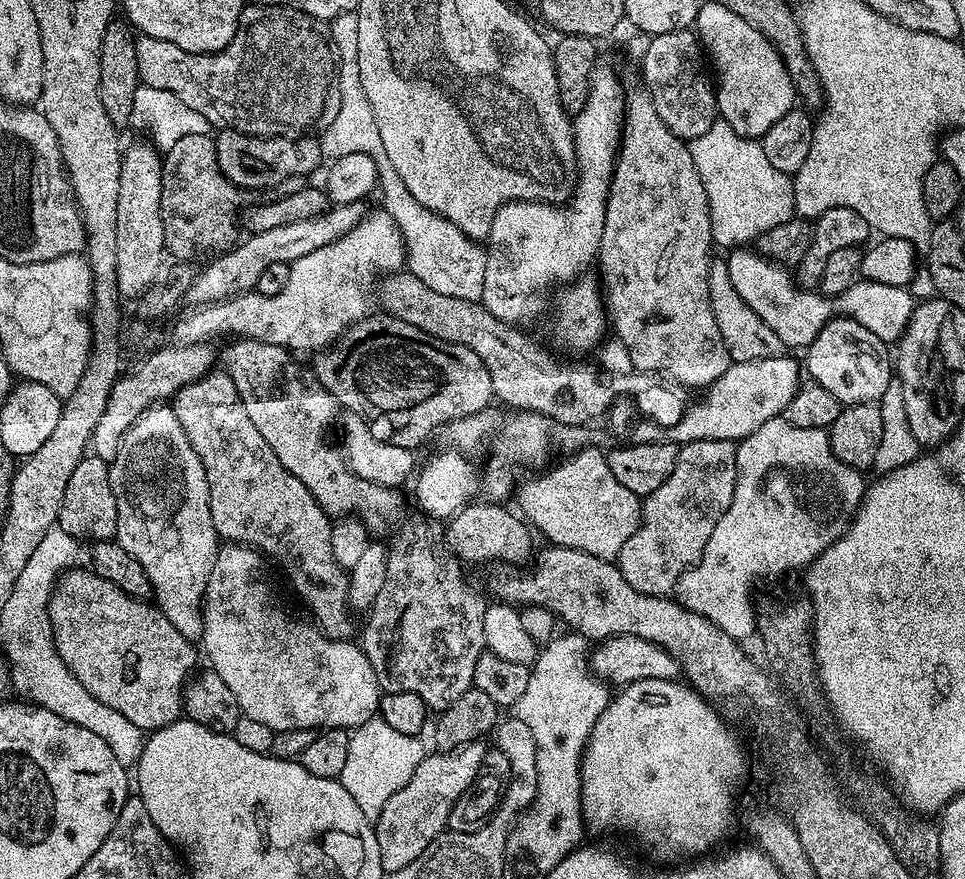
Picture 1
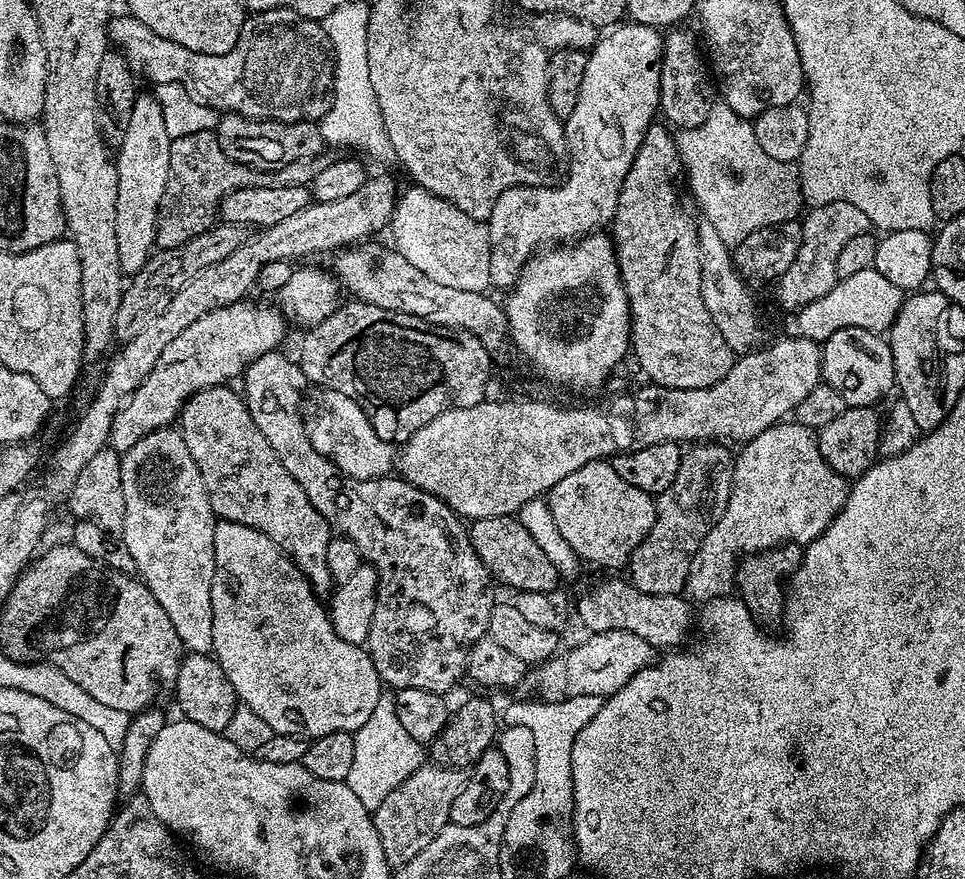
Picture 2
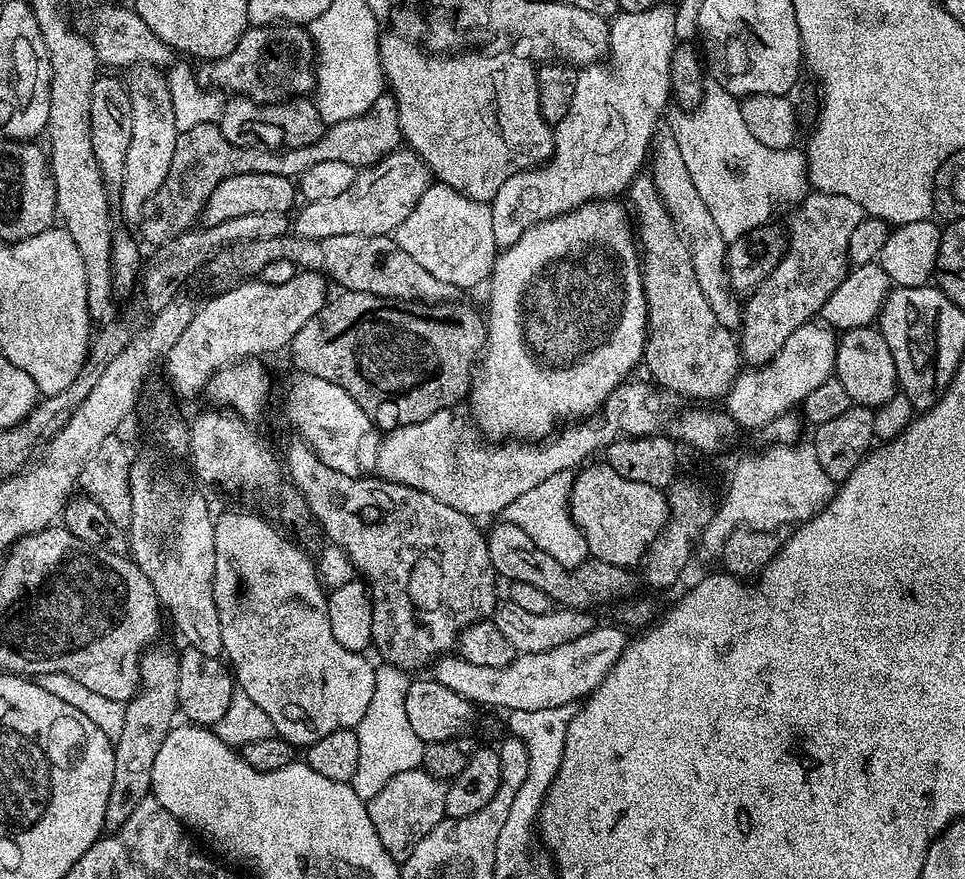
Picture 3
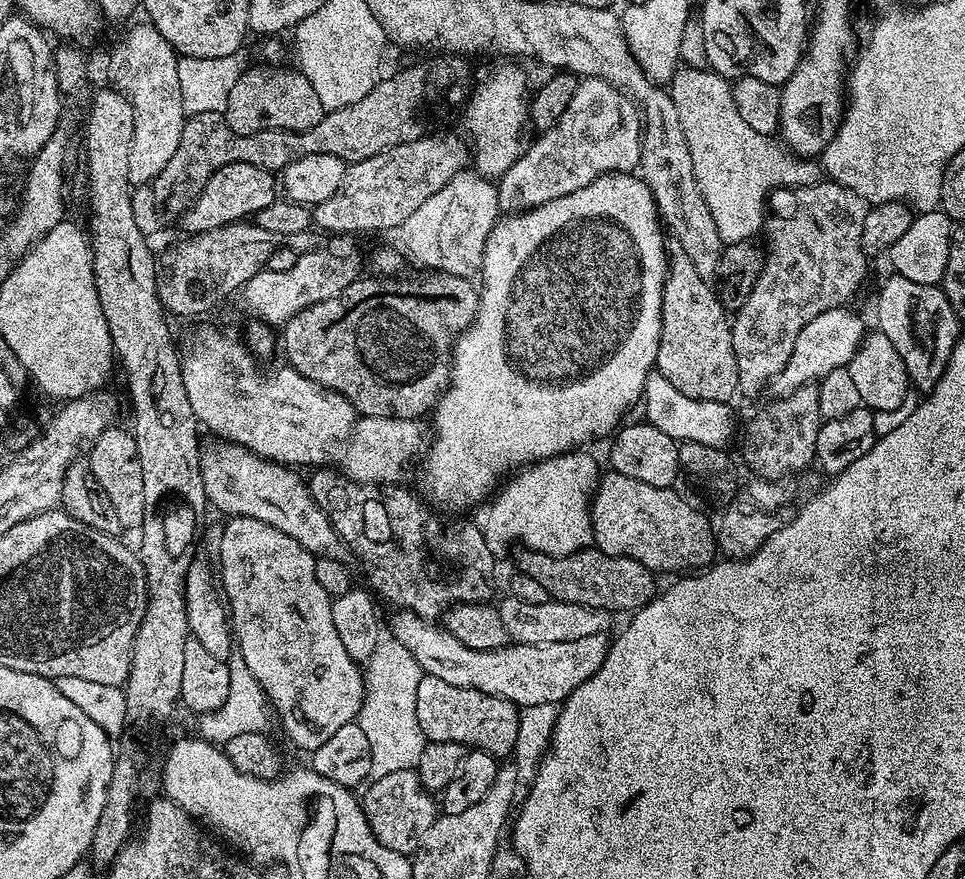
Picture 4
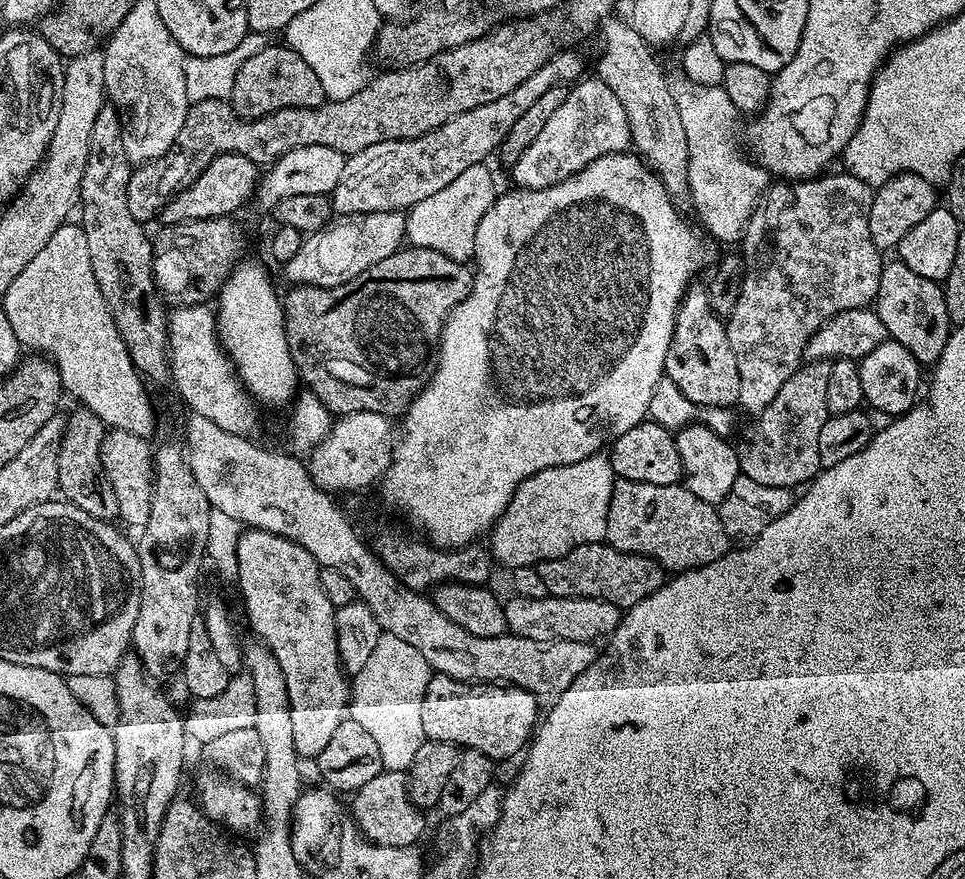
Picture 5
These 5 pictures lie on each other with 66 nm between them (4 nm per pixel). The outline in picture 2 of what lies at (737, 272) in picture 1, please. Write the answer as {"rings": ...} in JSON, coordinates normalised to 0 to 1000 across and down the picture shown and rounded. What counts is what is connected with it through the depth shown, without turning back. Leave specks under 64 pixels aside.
{"rings":[[[908,305],[889,307],[880,316],[869,317],[858,334],[844,344],[818,356],[812,366],[815,382],[832,383],[852,391],[860,380],[870,374],[899,374],[903,378],[915,379],[924,372],[931,353],[937,342],[937,333],[926,321],[919,320]]]}

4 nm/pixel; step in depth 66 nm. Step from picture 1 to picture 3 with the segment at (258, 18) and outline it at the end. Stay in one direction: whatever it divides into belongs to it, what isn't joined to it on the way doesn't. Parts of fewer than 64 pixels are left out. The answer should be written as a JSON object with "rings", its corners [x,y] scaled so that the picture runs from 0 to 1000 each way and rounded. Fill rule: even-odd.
{"rings":[[[108,5],[105,9],[95,9],[88,18],[78,19],[77,31],[97,52],[101,69],[105,74],[113,73],[116,76],[113,78],[124,80],[120,77],[125,77],[125,80],[131,80],[143,73],[155,73],[159,77],[170,80],[179,72],[180,60],[178,56],[174,53],[172,48],[168,48],[168,43],[164,43],[164,39],[160,39],[160,34],[155,34],[155,30],[151,30],[151,25],[147,25],[147,20],[136,7],[123,9],[120,5]],[[291,25],[289,27],[266,27],[251,39],[247,52],[237,64],[221,68],[215,74],[216,86],[225,101],[233,100],[236,107],[244,107],[265,115],[266,118],[289,118],[299,111],[315,111],[327,99],[327,55],[318,31]]]}

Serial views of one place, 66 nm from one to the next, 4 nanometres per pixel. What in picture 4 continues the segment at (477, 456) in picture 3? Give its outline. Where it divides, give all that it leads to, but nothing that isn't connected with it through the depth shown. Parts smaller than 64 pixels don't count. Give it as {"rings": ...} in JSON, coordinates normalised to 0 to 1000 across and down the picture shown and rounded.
{"rings":[[[373,473],[359,506],[355,540],[373,551],[410,553],[427,522],[436,518],[441,505],[441,487],[435,478],[409,478],[395,473]]]}

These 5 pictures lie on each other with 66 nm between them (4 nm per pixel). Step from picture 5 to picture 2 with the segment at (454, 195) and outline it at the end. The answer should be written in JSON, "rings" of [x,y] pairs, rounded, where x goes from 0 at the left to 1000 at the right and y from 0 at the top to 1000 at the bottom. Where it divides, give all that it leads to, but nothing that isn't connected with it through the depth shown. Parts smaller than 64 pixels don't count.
{"rings":[[[423,212],[423,215],[413,220],[410,234],[407,239],[404,263],[406,262],[405,276],[410,286],[433,303],[433,307],[450,321],[457,322],[458,325],[473,327],[475,330],[503,333],[508,327],[508,271],[506,270],[505,254],[487,248],[479,243],[466,230],[446,221],[440,214]]]}

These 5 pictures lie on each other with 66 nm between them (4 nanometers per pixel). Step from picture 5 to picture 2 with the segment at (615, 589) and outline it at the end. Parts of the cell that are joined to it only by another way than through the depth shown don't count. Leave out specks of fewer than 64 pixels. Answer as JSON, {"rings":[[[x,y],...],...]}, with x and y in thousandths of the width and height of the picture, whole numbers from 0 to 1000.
{"rings":[[[534,586],[488,593],[485,611],[495,635],[499,635],[513,659],[515,655],[519,660],[517,663],[521,668],[572,676],[575,675],[576,663],[581,663],[582,659],[570,642],[569,635],[566,635],[565,627],[558,621],[548,603],[545,603]]]}

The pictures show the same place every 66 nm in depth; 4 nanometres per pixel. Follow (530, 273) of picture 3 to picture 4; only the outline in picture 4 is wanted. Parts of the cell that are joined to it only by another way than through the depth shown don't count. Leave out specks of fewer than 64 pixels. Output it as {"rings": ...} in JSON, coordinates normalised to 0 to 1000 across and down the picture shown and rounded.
{"rings":[[[629,196],[627,200],[616,203],[616,207],[611,207],[603,216],[595,216],[595,221],[587,221],[582,225],[574,225],[562,234],[547,238],[546,241],[526,243],[521,248],[515,249],[514,255],[510,258],[508,266],[504,271],[504,284],[502,286],[502,292],[497,299],[495,311],[497,347],[493,354],[492,362],[489,363],[488,371],[472,389],[468,398],[468,427],[466,429],[466,436],[463,443],[457,446],[456,454],[452,456],[452,462],[446,470],[446,479],[448,478],[448,487],[446,482],[446,509],[437,519],[437,524],[439,523],[439,538],[435,542],[436,556],[434,555],[440,570],[447,571],[449,575],[457,573],[457,576],[452,575],[457,579],[489,578],[492,573],[499,572],[506,563],[505,569],[511,563],[512,556],[510,557],[510,554],[517,548],[518,542],[523,540],[522,543],[525,543],[532,535],[539,535],[544,530],[553,529],[556,524],[570,522],[571,519],[578,519],[594,512],[604,511],[606,507],[609,507],[607,505],[611,504],[617,496],[628,495],[627,497],[629,497],[631,494],[639,490],[640,484],[644,481],[642,472],[658,455],[660,458],[664,454],[664,446],[667,441],[670,425],[676,420],[679,420],[680,416],[680,403],[682,400],[682,389],[684,388],[684,377],[686,375],[686,330],[688,329],[688,319],[692,315],[693,288],[691,286],[688,287],[688,273],[690,274],[690,264],[686,258],[684,245],[680,241],[680,230],[676,224],[676,217],[669,212],[669,207],[663,204],[662,199],[656,198],[655,196]]]}

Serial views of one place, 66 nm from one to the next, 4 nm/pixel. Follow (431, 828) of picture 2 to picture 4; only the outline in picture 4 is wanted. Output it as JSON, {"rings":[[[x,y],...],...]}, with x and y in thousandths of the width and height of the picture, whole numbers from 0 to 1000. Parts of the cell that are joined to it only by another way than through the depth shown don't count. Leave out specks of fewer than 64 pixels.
{"rings":[[[425,874],[389,884],[380,896],[381,902],[375,906],[375,918],[391,958],[400,962],[400,967],[430,970],[437,958],[437,949],[441,949],[446,940],[450,940],[454,927],[454,915],[449,902],[439,899],[430,877]]]}

